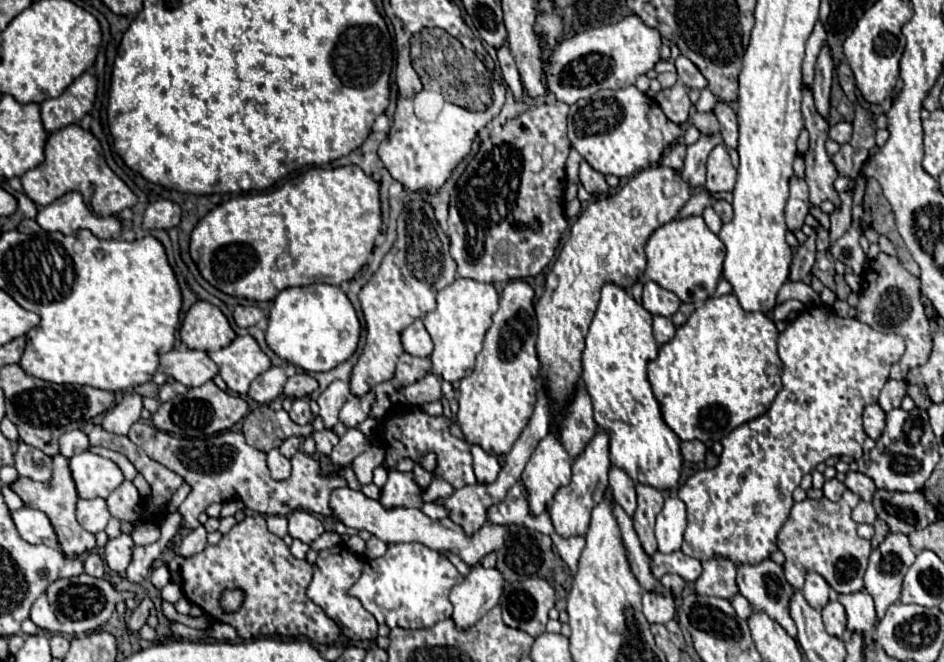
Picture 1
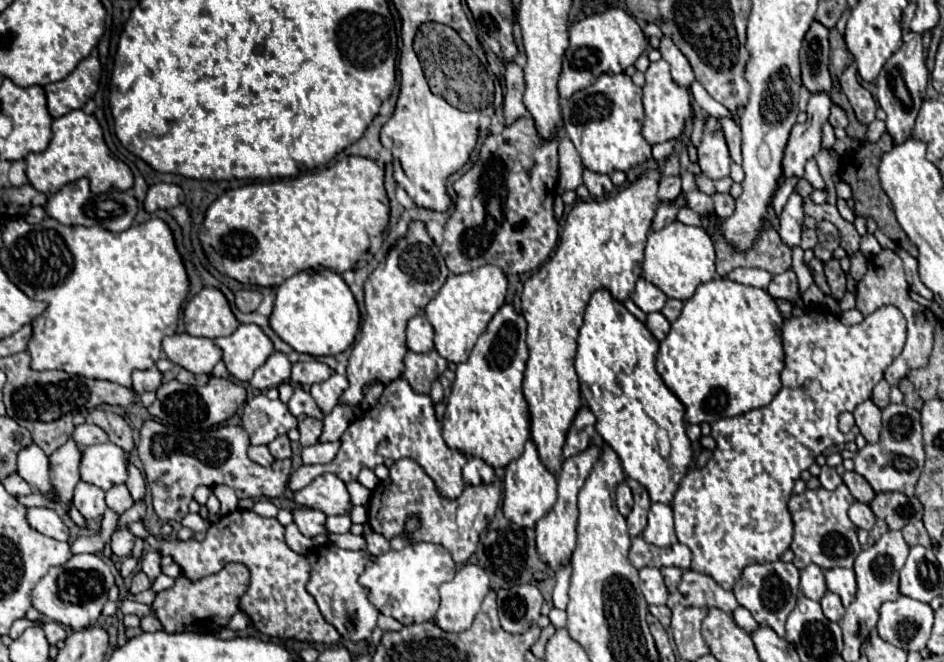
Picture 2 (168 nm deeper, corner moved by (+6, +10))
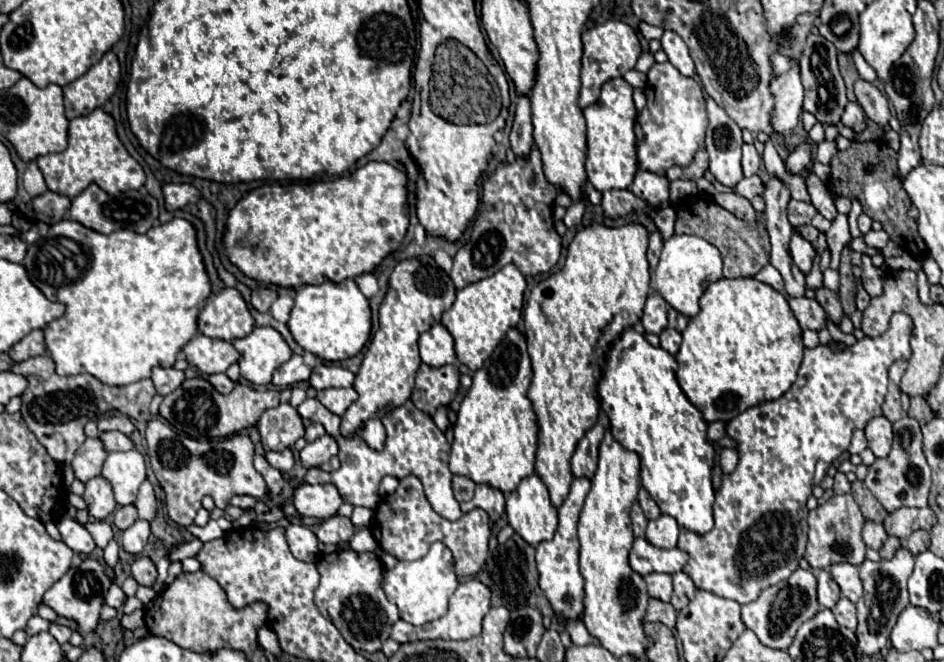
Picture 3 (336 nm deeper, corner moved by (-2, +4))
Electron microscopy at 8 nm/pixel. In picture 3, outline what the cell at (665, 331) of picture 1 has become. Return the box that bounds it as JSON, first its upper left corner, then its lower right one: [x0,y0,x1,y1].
[660,329,682,355]

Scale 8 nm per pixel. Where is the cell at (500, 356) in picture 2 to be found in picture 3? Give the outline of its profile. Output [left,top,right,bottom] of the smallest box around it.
[450,329,536,493]

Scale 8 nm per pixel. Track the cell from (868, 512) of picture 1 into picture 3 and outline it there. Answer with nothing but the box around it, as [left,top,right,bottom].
[862,521,888,551]

